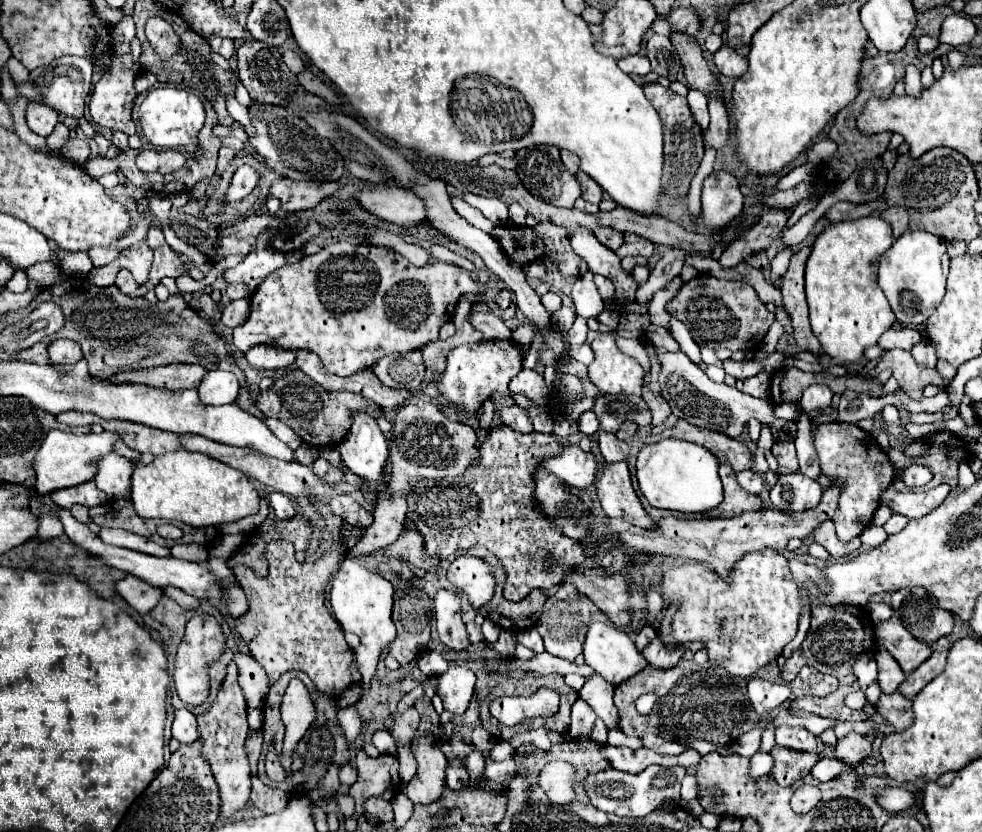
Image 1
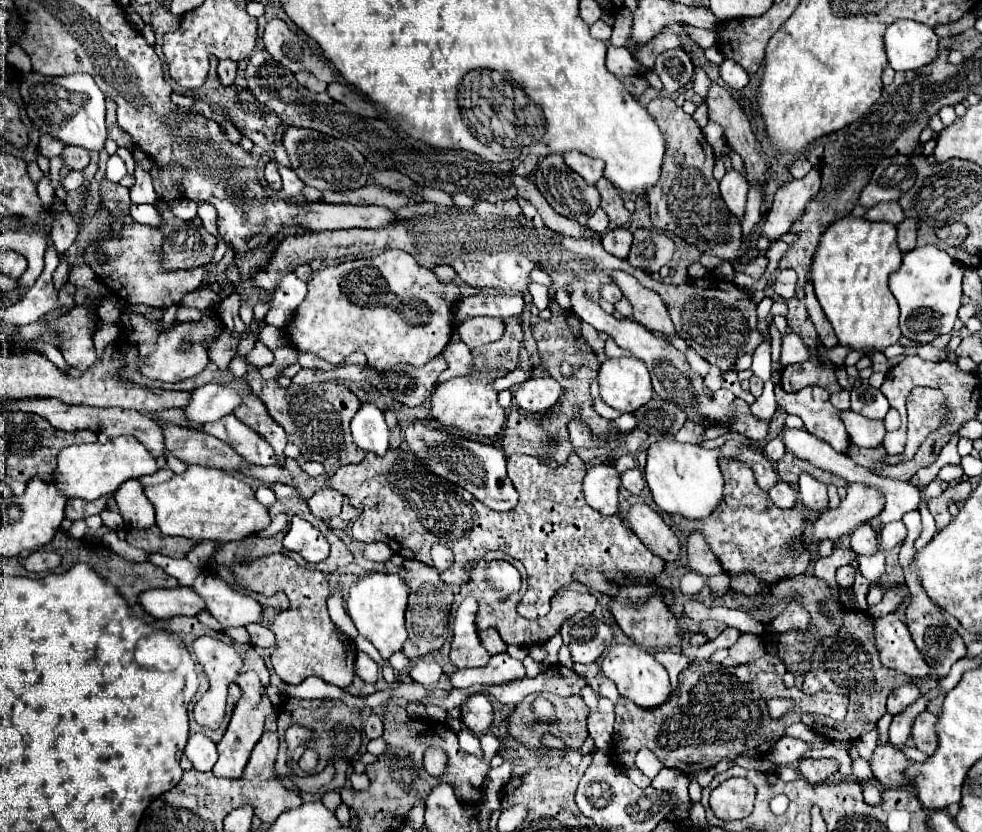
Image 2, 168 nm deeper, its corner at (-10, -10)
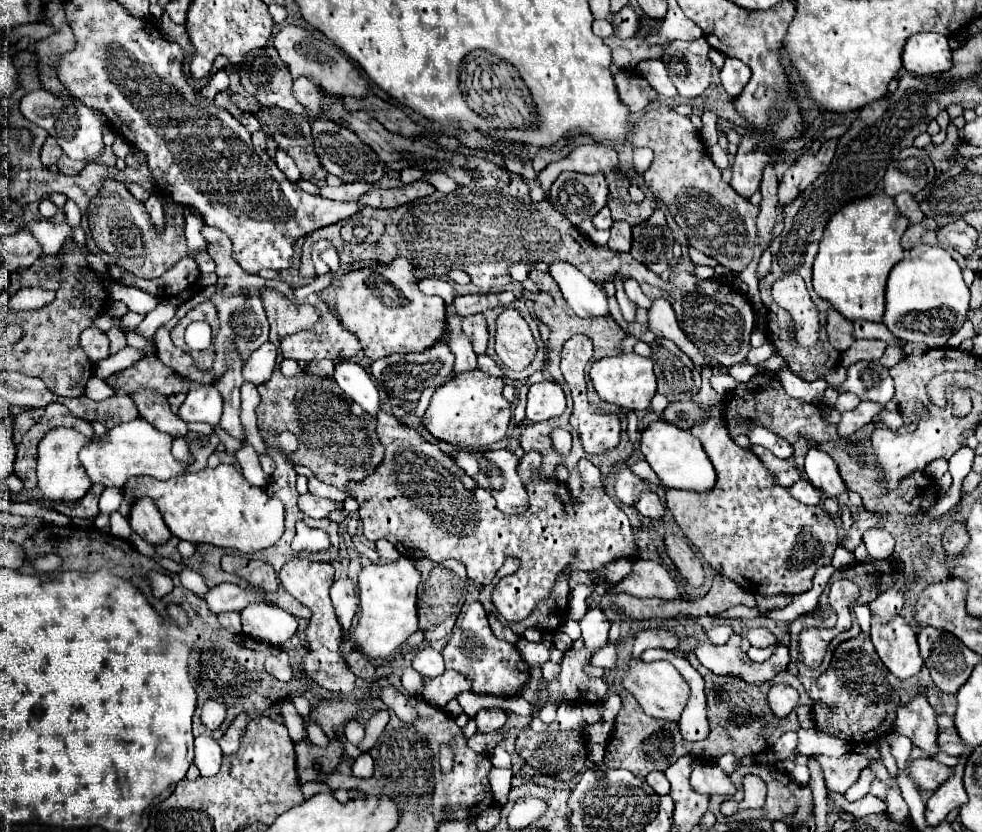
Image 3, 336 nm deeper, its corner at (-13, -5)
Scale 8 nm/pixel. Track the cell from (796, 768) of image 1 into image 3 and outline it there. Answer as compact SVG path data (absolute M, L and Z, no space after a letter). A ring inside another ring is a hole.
M846 753L842 757L826 757L826 755L814 755L814 759L820 763L826 779L826 787L836 793L846 793L858 779L860 769L868 765L868 759L860 753Z

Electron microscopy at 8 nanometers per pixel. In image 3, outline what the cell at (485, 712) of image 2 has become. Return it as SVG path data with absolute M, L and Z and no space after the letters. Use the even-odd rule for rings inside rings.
M480 709L474 721L480 733L494 733L506 723L506 713L502 709Z

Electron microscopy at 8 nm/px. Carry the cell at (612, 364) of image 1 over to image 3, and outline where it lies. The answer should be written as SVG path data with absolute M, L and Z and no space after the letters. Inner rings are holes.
M620 353L620 355L596 361L590 369L590 379L602 401L608 401L632 411L648 409L650 399L656 393L656 377L652 371L652 361L636 353Z

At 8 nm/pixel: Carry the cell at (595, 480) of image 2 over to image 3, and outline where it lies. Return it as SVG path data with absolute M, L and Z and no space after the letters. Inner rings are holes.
M626 465L614 469L614 495L620 503L632 505L642 489L646 489L648 483L638 479Z

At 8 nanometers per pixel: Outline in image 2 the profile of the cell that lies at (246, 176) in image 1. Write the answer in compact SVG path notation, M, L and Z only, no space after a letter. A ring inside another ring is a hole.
M271 160L267 166L265 166L265 180L269 184L271 190L279 192L281 190L281 176L279 176L279 170L277 170L277 162Z

